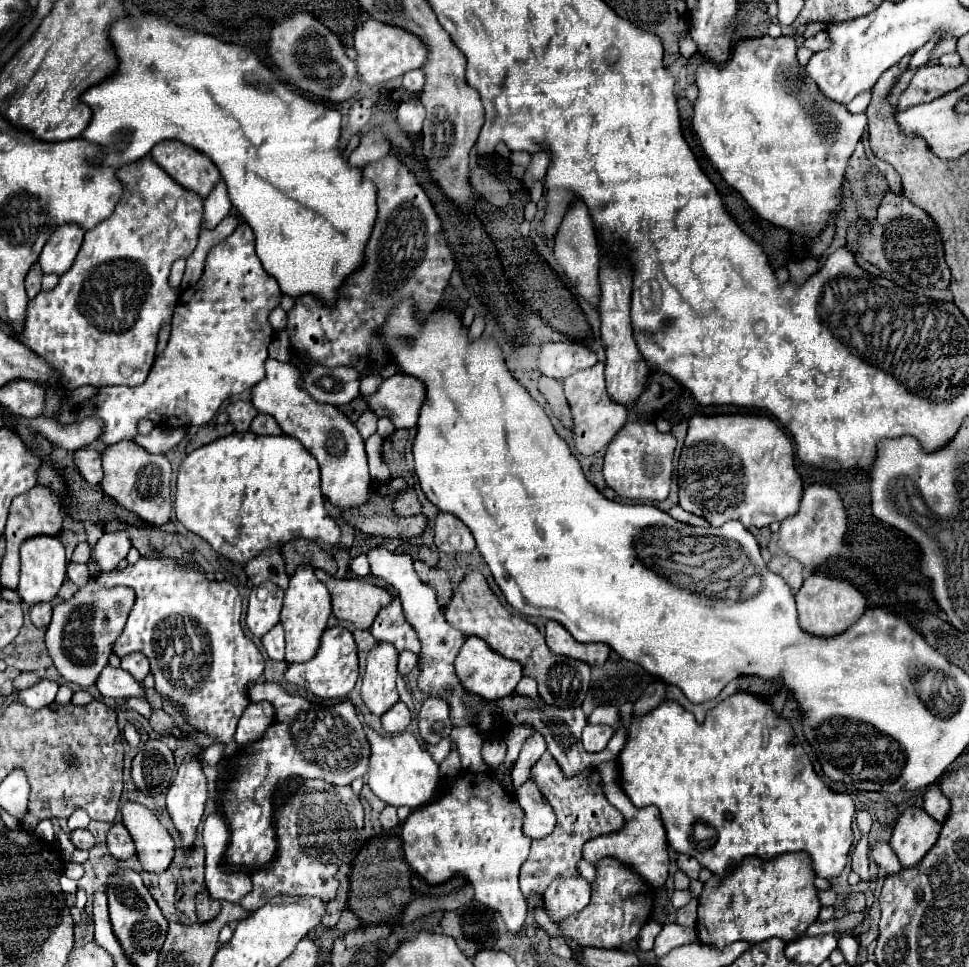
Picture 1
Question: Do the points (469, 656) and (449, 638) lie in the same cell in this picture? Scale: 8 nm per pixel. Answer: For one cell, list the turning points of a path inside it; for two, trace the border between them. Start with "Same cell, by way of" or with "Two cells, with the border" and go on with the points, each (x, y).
Two cells, with the border (467, 636), (466, 642), (462, 645), (456, 657), (454, 667), (462, 685), (464, 685), (466, 691), (469, 691), (470, 695)

